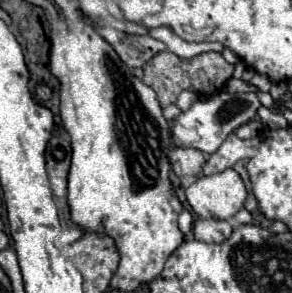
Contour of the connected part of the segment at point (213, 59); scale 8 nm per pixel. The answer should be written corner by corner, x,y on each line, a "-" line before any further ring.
165,50
165,52
153,56
143,66
143,72
145,72
143,82
157,92
161,108
165,108
169,104
175,104
181,90
193,90
193,92
197,92
201,96
211,96
211,94
221,92
223,86
225,86
225,80
231,78
231,70
233,70
233,66
231,64
225,66
225,60
223,60
223,56
219,52
205,52
205,54
195,56
195,58
183,60
183,58
175,56
173,52

